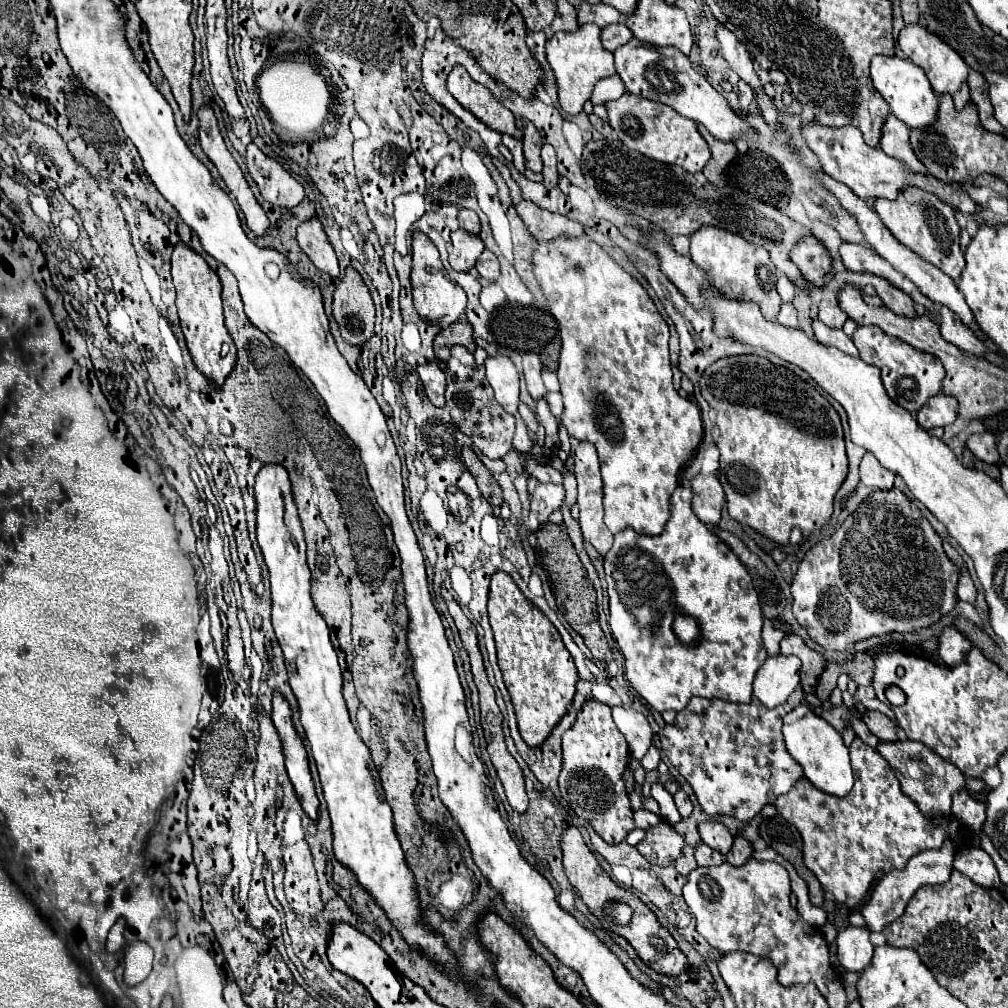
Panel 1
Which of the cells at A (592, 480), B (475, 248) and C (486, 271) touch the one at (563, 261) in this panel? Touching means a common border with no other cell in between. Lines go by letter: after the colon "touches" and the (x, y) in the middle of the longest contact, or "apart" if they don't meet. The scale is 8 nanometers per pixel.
A: touches (602, 484)
B: apart
C: apart

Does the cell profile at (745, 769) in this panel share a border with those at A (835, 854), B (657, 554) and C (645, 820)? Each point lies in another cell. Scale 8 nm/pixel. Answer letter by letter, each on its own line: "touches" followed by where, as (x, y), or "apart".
A: touches (788, 791)
B: touches (716, 698)
C: apart

